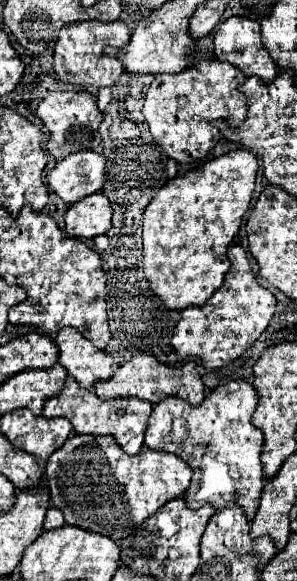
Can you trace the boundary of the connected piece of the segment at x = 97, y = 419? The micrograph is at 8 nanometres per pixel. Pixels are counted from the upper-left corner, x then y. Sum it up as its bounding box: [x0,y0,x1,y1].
[43,375,151,455]

